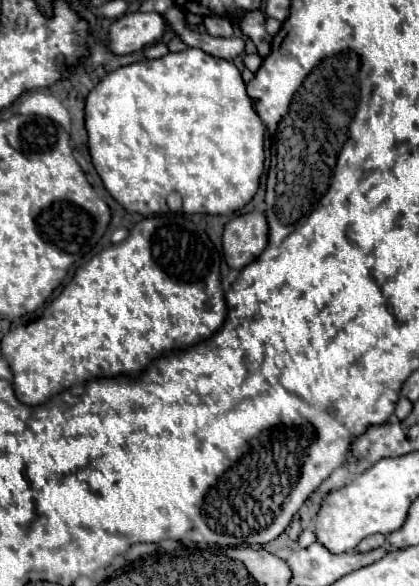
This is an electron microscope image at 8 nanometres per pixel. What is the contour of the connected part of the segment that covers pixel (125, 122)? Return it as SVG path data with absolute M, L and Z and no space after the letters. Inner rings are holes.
M185 49L181 53L167 53L159 59L139 61L139 63L115 69L109 75L105 75L99 81L99 85L89 93L89 97L85 101L85 127L87 127L87 133L89 133L89 151L91 151L91 157L93 157L93 165L99 173L99 177L103 179L105 189L129 213L141 213L141 215L169 213L167 197L169 197L169 193L177 191L183 199L181 213L187 213L187 215L193 215L193 213L227 215L227 213L235 213L241 207L245 207L255 197L255 193L259 189L259 181L261 181L263 167L265 167L265 151L263 151L265 127L263 127L263 121L253 111L253 101L245 91L245 83L241 79L239 69L231 61L209 57L201 49Z

